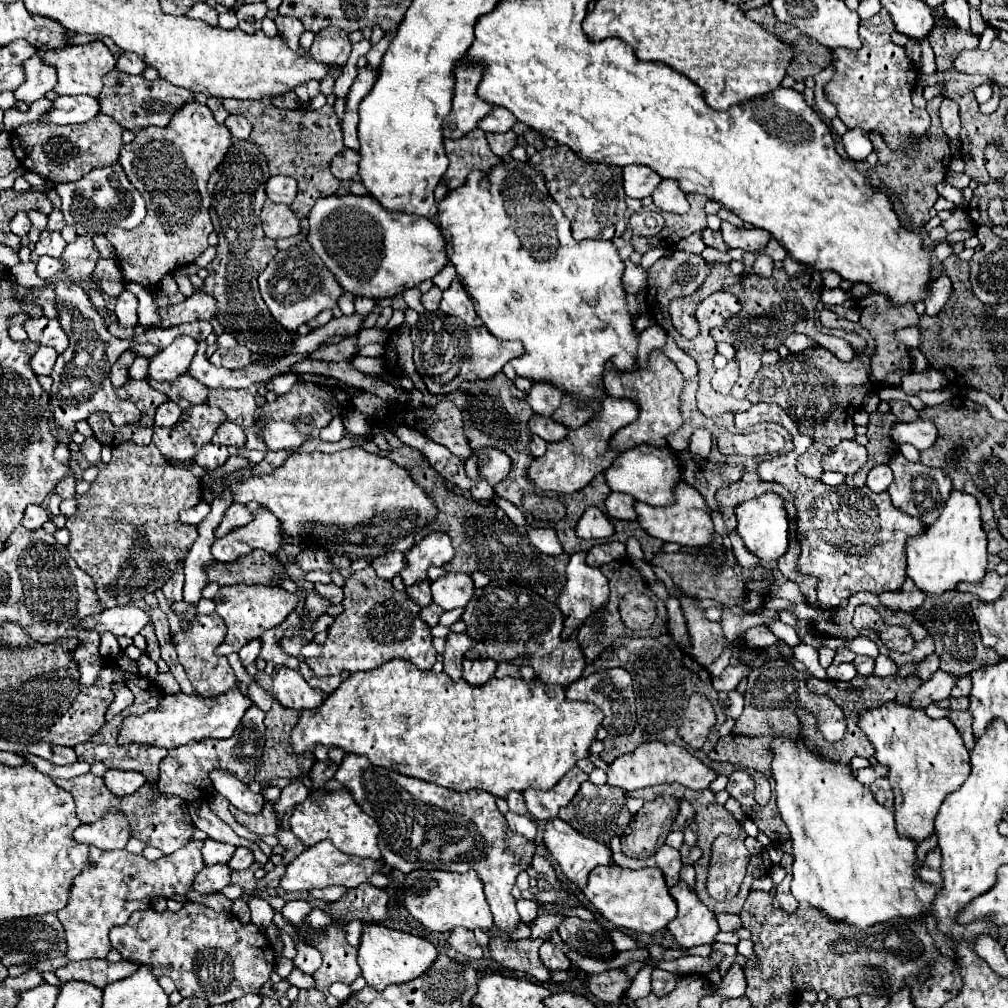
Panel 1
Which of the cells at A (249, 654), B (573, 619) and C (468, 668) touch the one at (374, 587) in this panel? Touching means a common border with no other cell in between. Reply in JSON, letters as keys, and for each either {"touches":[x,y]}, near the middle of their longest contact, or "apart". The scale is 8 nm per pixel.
{"A":"apart","B":"apart","C":"apart"}

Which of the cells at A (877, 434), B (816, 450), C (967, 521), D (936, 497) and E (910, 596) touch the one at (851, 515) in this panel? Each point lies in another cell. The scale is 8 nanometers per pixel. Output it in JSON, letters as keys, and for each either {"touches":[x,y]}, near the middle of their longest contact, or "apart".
{"A":{"touches":[853,486]},"B":{"touches":[800,471]},"C":{"touches":[904,548]},"D":{"touches":[903,511]},"E":{"touches":[890,590]}}

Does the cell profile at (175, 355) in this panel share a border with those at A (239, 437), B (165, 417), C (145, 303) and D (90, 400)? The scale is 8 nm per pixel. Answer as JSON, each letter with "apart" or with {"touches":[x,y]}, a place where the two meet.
{"A":"apart","B":"apart","C":"apart","D":{"touches":[180,335]}}

